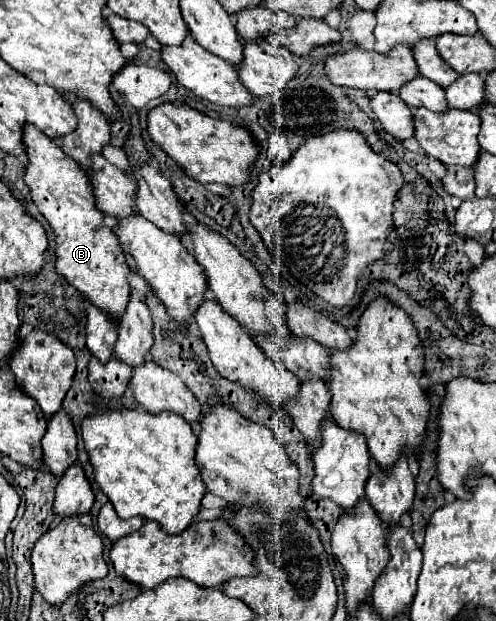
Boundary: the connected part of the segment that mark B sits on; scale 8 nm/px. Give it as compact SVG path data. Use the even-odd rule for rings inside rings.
M32 125L24 127L24 143L26 143L28 161L30 161L24 181L30 187L30 193L32 193L32 199L38 207L38 211L44 215L44 219L50 223L50 227L56 235L56 269L58 269L58 273L64 275L66 281L76 291L82 293L82 297L86 297L92 305L100 307L114 321L118 321L124 315L126 305L130 301L130 283L128 283L130 267L126 263L118 235L112 233L112 229L108 229L104 225L104 215L96 209L92 185L88 181L86 171L72 157L68 157L50 137L46 137L42 131L38 131Z

